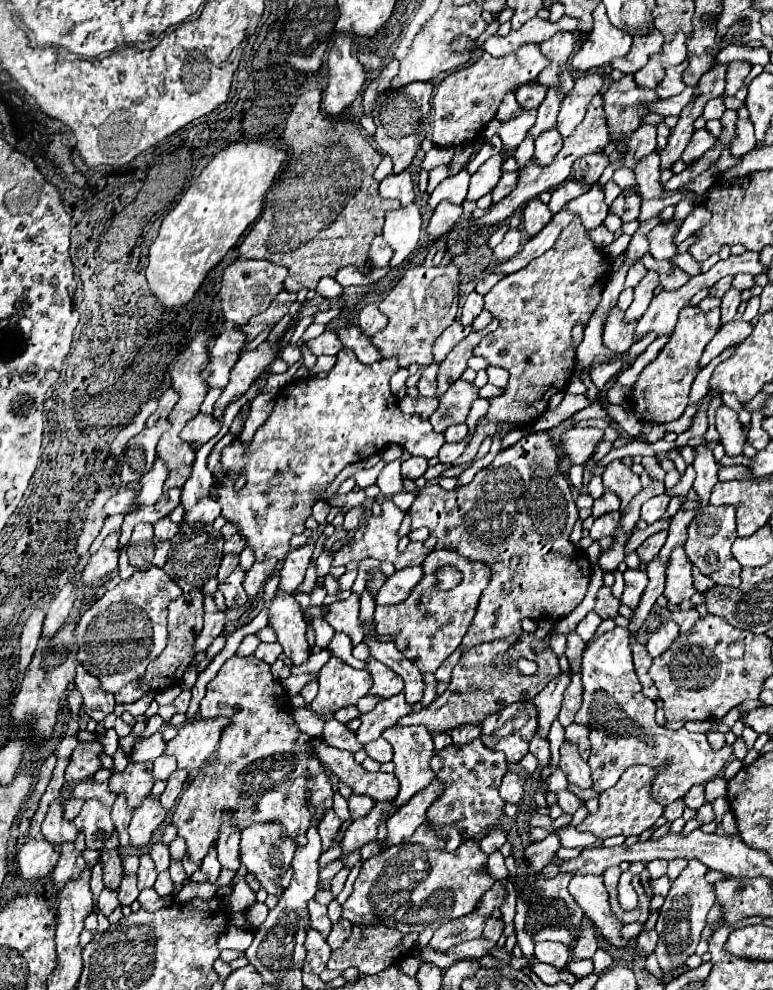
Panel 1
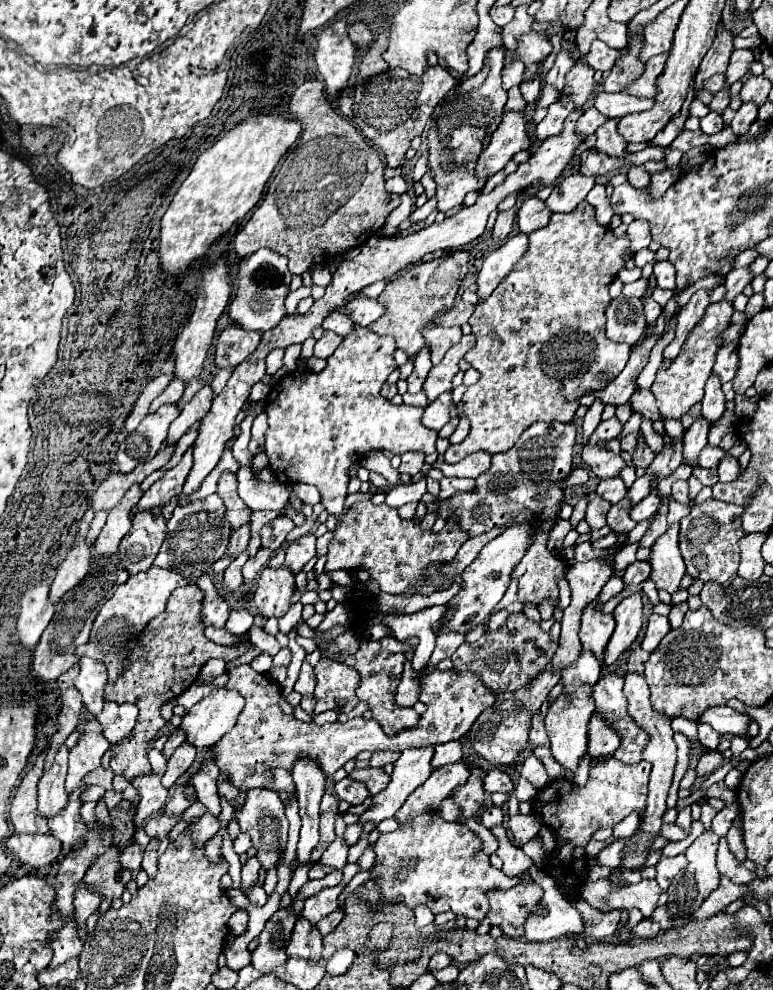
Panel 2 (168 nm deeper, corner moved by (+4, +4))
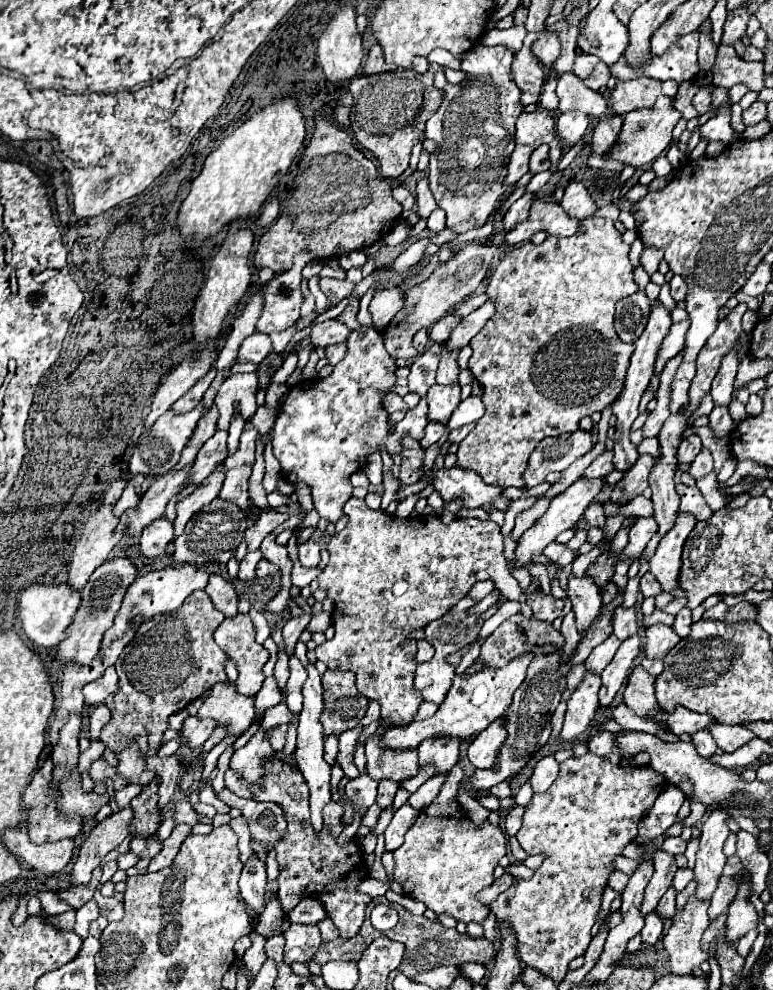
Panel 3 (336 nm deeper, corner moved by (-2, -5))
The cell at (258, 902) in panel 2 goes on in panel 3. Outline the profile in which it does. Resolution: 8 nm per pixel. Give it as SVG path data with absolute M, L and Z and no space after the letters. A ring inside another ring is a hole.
M249 860L243 866L239 888L241 898L255 910L255 914L261 914L265 910L265 886L267 886L267 874L263 860Z

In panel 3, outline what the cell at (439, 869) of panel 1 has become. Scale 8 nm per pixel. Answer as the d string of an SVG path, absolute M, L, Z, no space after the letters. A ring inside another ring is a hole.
M455 764L441 786L433 804L417 817L415 824L405 834L405 842L397 848L393 878L401 884L403 894L421 900L429 910L437 914L451 914L453 918L469 922L485 922L489 908L477 898L479 890L491 886L497 860L507 854L507 842L499 826L485 822L477 828L467 814L461 814L457 804L457 790L463 780L463 768ZM435 818L459 818L461 822L441 822Z

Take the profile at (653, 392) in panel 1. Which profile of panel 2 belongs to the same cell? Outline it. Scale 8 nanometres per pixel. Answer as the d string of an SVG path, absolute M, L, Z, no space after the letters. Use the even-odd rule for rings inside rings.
M723 299L719 303L711 303L707 307L703 319L689 333L679 357L671 363L669 369L659 369L657 371L657 379L651 387L651 391L657 397L657 407L663 415L663 419L667 419L667 417L681 419L683 413L687 413L691 405L701 401L705 381L711 375L711 369L713 369L713 363L715 363L715 353L721 345L721 333L729 327L731 315L733 315L733 305L729 301Z

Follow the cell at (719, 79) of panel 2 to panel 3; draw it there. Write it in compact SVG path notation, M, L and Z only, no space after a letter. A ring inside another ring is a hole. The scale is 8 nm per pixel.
M711 84L709 86L701 86L699 92L693 96L693 106L697 108L699 116L703 116L711 106L711 90L713 90Z

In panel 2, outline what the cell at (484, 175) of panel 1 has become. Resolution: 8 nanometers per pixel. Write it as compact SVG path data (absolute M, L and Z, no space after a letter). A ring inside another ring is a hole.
M523 111L505 113L489 147L477 161L477 177L491 177L493 173L501 171L515 153L529 147L531 141L527 135L527 115Z

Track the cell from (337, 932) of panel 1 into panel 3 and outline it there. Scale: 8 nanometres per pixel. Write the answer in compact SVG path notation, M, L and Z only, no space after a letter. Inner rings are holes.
M329 918L321 920L317 926L321 930L321 940L323 942L331 942L331 940L337 940L339 938L339 930L337 930L337 926Z

